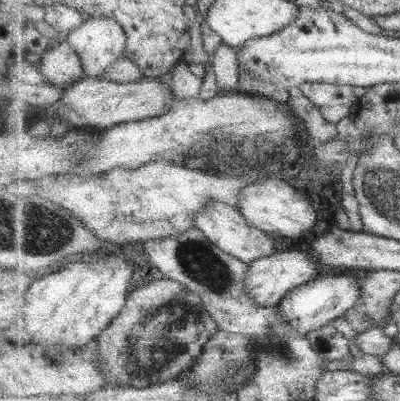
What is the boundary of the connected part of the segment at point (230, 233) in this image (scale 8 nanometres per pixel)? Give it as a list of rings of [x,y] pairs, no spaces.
[[[214,200],[194,217],[194,226],[202,231],[218,248],[226,251],[242,262],[249,265],[258,258],[267,257],[276,253],[276,242],[270,238],[266,231],[258,230],[246,220],[240,211],[225,202]]]

